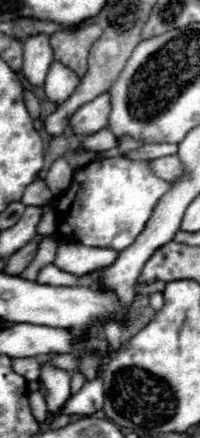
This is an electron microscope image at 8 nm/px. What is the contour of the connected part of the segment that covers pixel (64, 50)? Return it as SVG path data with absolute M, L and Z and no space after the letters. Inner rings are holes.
M97 23L83 25L73 31L57 31L55 35L51 35L51 49L55 61L65 63L79 77L83 77L87 73L89 49L99 39L101 33L103 31Z

